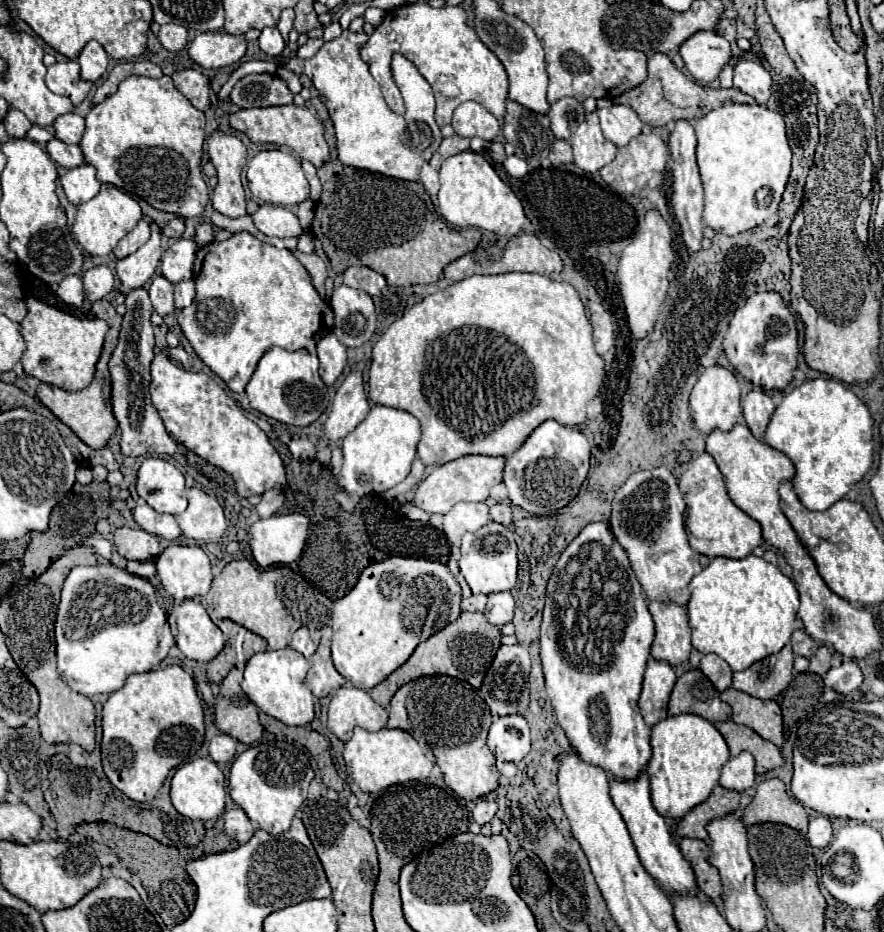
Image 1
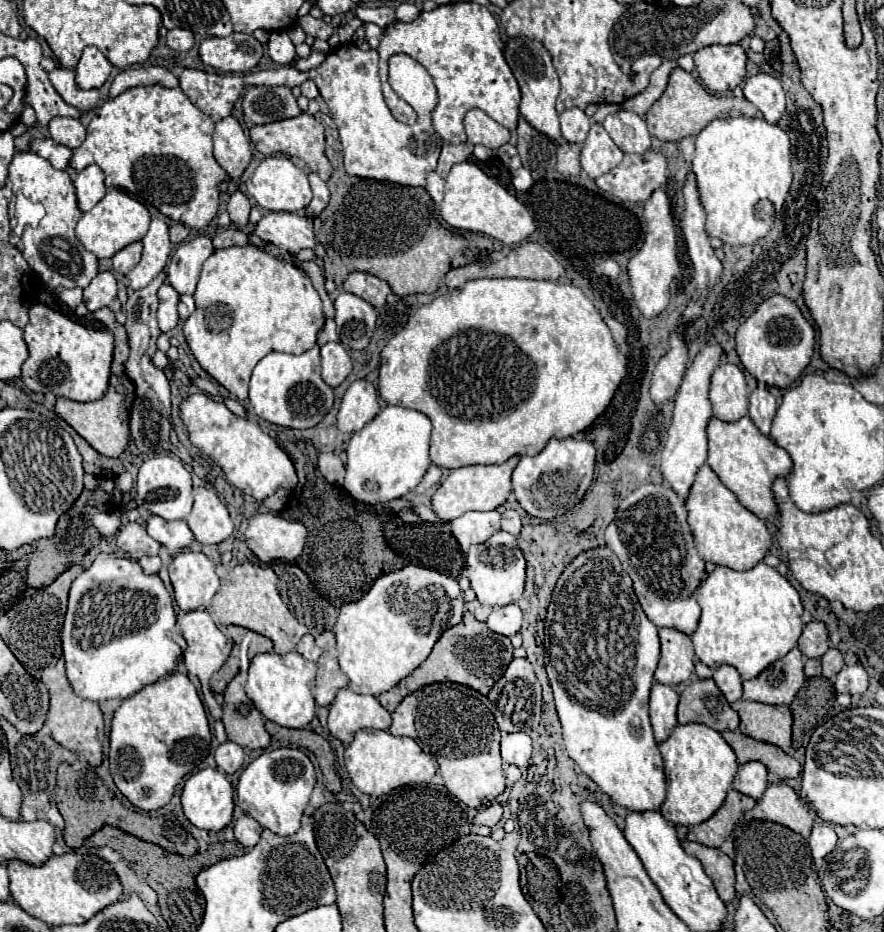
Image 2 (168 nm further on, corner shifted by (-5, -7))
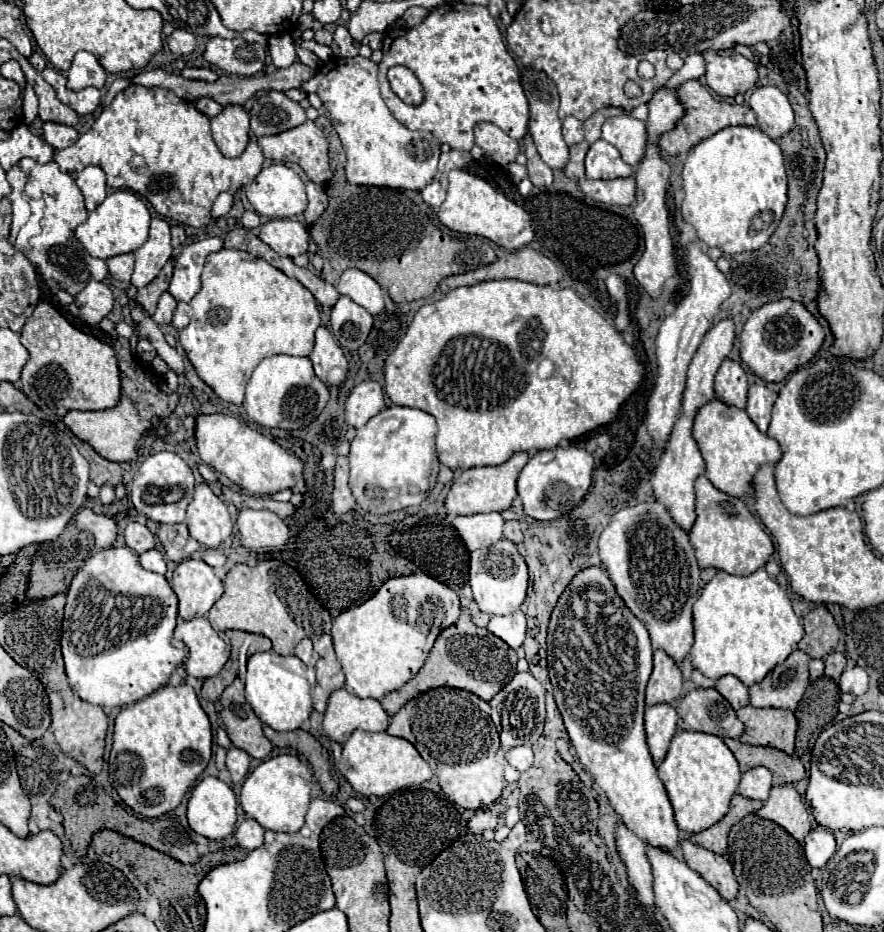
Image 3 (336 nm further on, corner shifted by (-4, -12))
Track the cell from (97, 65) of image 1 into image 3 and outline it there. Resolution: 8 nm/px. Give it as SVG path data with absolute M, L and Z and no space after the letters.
M84 50L76 52L72 66L68 70L68 76L66 76L66 86L70 90L82 90L88 86L102 88L104 80L106 80L106 72L100 66L100 62L96 60L96 56L92 56L90 52L84 52Z

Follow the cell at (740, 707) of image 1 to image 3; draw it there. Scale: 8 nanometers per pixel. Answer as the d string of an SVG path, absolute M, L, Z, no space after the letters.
M744 706L736 712L746 730L740 736L744 744L772 746L786 754L794 752L796 716L792 710L782 708L754 708Z

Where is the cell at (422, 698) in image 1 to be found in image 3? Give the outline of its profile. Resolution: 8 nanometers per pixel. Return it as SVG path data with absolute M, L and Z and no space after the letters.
M434 688L410 700L386 730L406 738L434 770L444 794L466 810L486 808L504 790L504 752L498 730L490 720L488 702L458 688Z

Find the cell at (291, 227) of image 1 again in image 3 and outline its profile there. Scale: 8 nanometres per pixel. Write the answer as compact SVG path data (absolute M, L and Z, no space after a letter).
M270 220L260 228L260 240L286 258L308 252L308 232L296 220Z

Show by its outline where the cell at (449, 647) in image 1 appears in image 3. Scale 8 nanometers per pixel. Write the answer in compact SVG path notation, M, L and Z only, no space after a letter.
M462 608L460 618L452 626L444 628L440 636L436 638L434 648L430 650L422 670L410 682L406 682L400 690L386 694L380 700L380 704L390 716L394 716L408 700L412 700L420 692L426 692L438 686L468 690L480 696L484 702L490 702L514 678L516 662L518 662L516 652L506 642L496 638L492 632L488 632L486 628L478 628L470 618L470 610Z

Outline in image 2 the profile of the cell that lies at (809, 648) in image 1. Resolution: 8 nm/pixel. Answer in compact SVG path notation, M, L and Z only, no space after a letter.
M819 621L807 623L805 629L803 629L803 635L799 637L799 651L805 657L819 659L827 649L829 649L829 645L827 645L827 629L825 629L825 625L819 623Z

